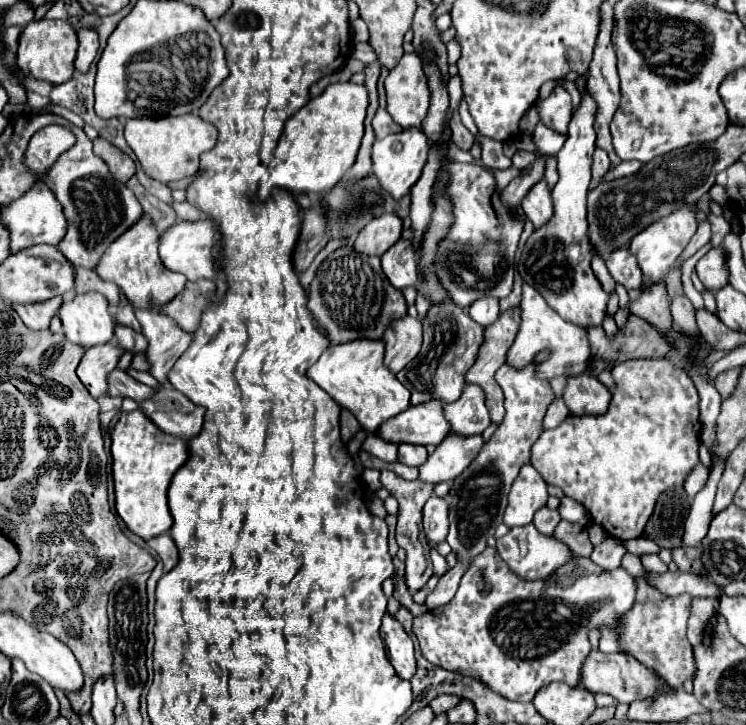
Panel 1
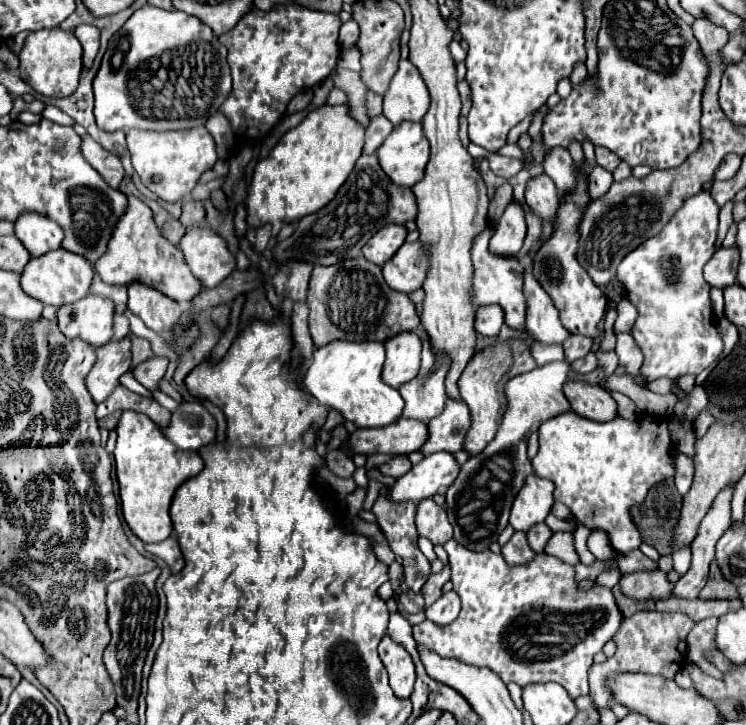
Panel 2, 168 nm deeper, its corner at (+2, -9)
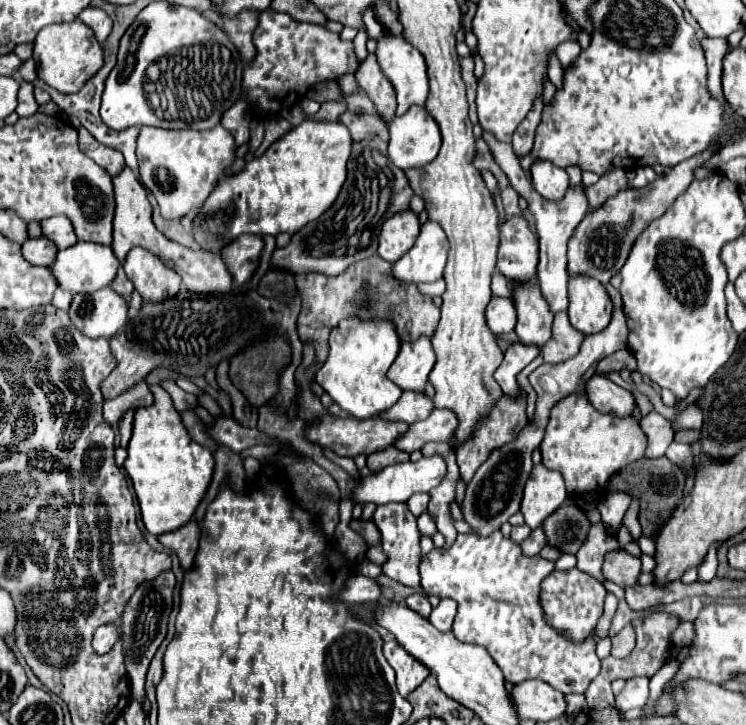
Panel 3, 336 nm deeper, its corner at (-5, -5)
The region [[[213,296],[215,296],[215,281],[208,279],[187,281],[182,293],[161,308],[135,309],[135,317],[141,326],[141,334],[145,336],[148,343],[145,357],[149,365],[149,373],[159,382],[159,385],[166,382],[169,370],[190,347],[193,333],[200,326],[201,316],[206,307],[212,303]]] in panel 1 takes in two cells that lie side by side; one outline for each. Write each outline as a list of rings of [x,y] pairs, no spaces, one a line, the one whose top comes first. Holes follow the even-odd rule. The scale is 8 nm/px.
[[[200,279],[187,281],[182,293],[162,306],[161,315],[174,319],[182,330],[193,334],[200,326],[201,316],[215,296],[215,281]]]
[[[159,307],[135,309],[135,317],[140,323],[141,334],[148,343],[145,357],[149,373],[162,385],[174,363],[190,347],[193,334],[178,327],[174,319],[161,315]]]

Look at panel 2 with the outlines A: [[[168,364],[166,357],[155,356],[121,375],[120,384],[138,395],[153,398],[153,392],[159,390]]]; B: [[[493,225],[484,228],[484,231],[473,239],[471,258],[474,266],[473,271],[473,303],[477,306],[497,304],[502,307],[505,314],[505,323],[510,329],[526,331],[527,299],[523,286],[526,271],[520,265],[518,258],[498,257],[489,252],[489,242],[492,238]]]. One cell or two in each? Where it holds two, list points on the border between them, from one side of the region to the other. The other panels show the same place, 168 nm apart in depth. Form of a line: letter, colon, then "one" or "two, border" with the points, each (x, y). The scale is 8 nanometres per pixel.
A: two, border (131, 371), (141, 384), (153, 391)
B: one

